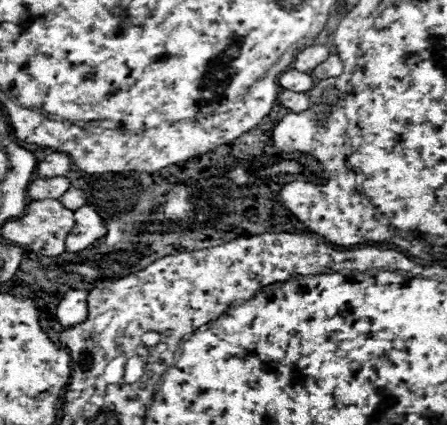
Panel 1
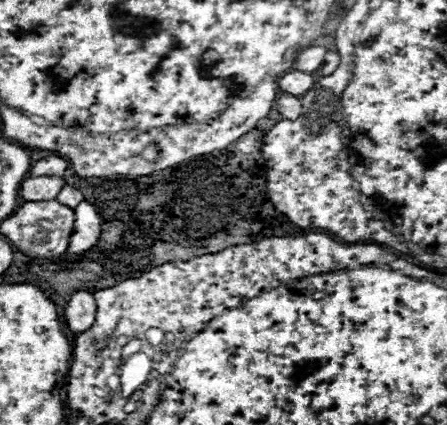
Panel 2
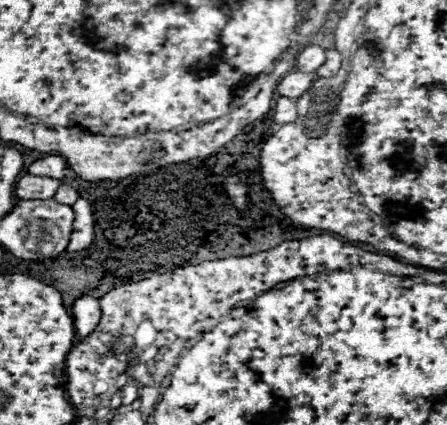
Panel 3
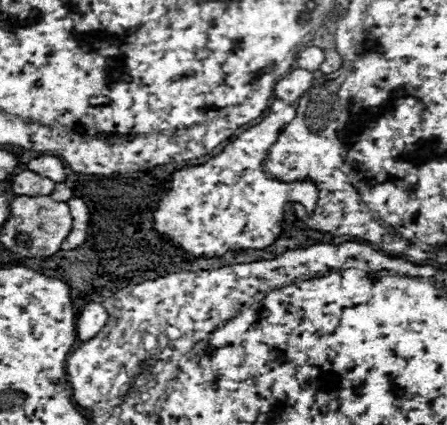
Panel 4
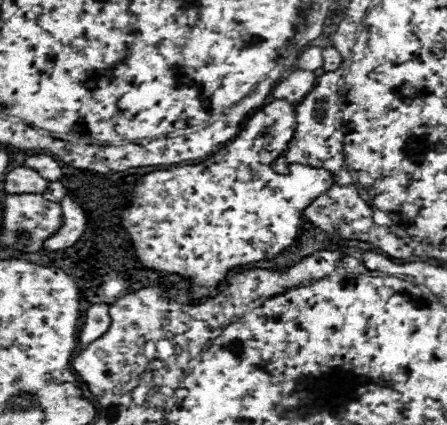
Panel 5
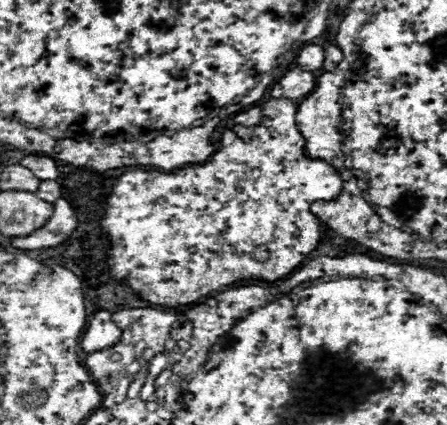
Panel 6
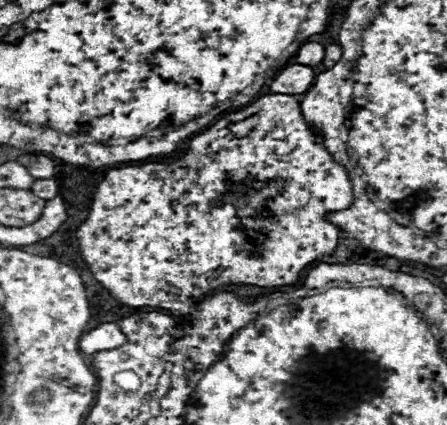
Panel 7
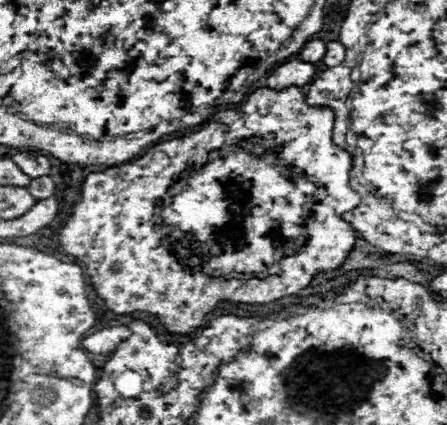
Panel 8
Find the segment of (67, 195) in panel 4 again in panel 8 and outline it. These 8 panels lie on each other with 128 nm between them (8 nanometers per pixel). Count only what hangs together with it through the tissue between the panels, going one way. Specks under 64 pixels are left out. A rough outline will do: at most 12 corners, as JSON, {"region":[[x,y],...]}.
{"region":[[50,176],[32,178],[26,188],[36,200],[54,194]]}

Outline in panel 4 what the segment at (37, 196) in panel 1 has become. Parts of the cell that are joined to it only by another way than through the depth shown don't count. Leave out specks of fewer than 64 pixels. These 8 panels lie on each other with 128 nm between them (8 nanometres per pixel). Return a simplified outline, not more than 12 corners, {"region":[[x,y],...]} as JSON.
{"region":[[32,170],[12,178],[16,196],[52,194],[54,182]]}

